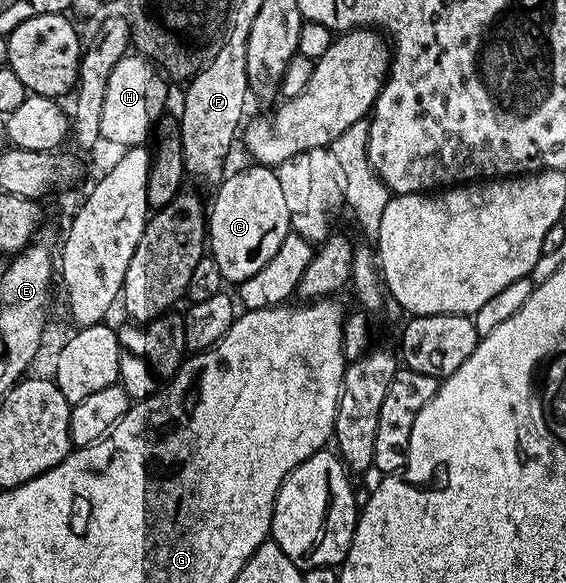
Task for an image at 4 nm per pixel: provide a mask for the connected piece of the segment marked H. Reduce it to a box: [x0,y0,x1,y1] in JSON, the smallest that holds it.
[101,52,168,147]

